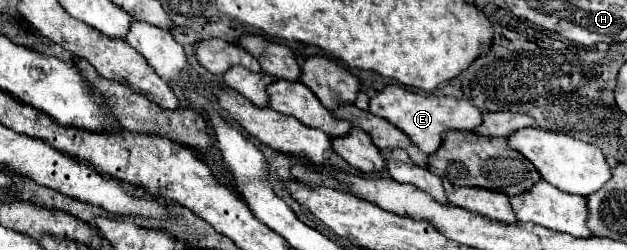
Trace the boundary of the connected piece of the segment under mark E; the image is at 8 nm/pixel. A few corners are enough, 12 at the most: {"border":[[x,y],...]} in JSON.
{"border":[[386,85],[370,99],[424,153],[444,131],[472,131],[482,113],[470,101]]}

